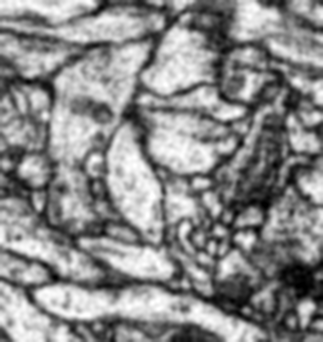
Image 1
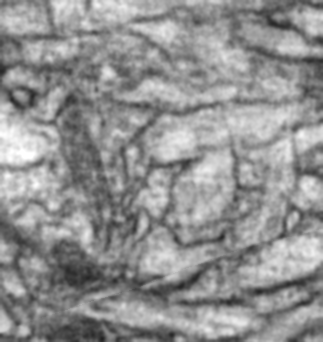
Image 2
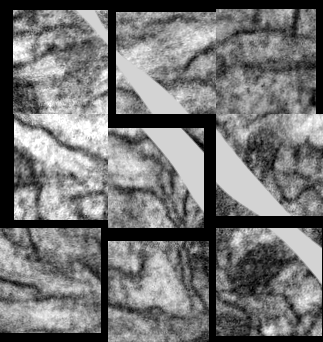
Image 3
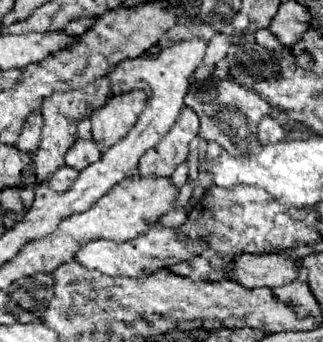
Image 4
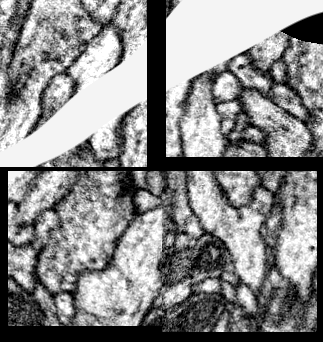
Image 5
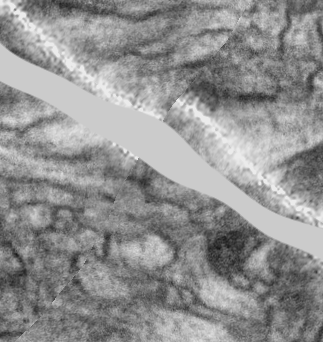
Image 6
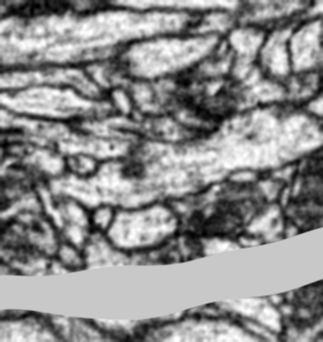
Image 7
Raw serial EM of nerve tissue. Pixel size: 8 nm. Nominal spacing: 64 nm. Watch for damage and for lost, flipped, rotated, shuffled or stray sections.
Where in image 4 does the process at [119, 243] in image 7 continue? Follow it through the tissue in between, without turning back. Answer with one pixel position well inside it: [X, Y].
[110, 123]

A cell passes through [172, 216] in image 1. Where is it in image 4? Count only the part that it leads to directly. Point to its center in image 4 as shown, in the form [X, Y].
[161, 160]

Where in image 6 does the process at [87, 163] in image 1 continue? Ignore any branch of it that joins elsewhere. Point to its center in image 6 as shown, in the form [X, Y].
[39, 218]

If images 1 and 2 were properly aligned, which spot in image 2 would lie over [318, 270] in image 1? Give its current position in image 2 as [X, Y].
[3, 233]

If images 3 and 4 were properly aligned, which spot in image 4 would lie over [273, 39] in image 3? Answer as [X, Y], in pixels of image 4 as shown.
[287, 274]

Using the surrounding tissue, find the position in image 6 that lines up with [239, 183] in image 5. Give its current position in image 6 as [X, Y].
[149, 248]

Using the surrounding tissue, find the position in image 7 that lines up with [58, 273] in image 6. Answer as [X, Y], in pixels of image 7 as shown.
[79, 220]

